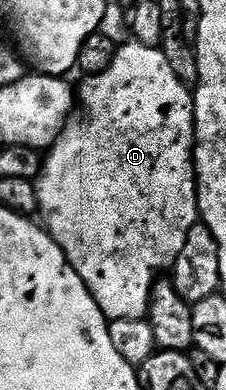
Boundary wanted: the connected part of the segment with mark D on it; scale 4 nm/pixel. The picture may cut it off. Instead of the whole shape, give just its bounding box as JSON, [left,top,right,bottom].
[35,40,199,321]

